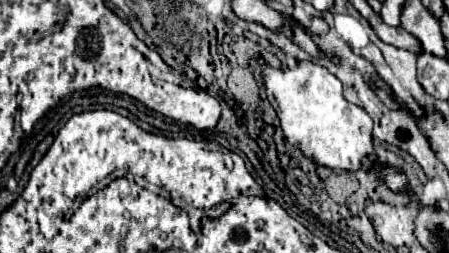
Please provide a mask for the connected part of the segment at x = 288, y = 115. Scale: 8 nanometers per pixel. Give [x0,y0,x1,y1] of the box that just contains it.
[262,62,414,194]

